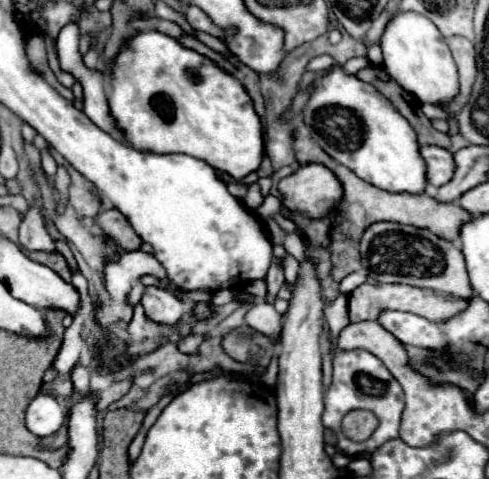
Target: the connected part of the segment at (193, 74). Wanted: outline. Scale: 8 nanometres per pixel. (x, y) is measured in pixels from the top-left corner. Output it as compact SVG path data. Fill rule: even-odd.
M141 31L125 43L109 71L109 79L113 85L109 107L117 127L123 131L125 143L139 151L185 153L207 161L213 169L225 171L235 179L243 179L259 169L263 159L263 131L253 101L245 85L209 57L183 47L177 39L159 31Z

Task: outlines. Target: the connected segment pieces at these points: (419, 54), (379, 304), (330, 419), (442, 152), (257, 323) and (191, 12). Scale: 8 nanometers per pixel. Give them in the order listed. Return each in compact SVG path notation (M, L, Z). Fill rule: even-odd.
M413 11L397 13L387 23L381 35L381 49L383 49L383 67L387 69L387 73L407 93L413 93L421 103L445 105L445 101L453 101L453 97L457 97L455 61L439 29L427 17Z
M363 283L353 293L349 293L349 323L357 321L375 321L381 315L381 309L397 309L397 311L409 311L415 315L421 315L429 321L445 321L463 309L467 309L467 301L443 295L429 289L419 289L411 285L375 285L375 283Z
M337 349L335 351L335 357L333 357L333 399L325 399L323 425L333 429L333 433L337 435L337 447L345 455L349 455L349 457L371 455L385 441L399 437L399 423L401 423L403 407L405 407L405 395L403 395L401 385L373 353L363 351L363 349L355 349L355 351ZM353 409L367 409L379 419L379 427L363 443L355 443L341 433L341 419L345 413L349 413Z
M421 147L421 155L427 161L427 179L433 187L441 187L453 177L455 161L451 151L443 147Z
M257 303L247 315L245 321L249 327L253 327L255 331L267 335L271 341L279 339L281 333L281 315L275 311L275 307L271 303Z
M183 5L185 7L185 15L187 15L187 21L193 29L197 31L205 31L209 35L215 35L215 37L221 37L223 35L223 29L219 29L217 25L213 25L213 21L199 9L199 7L193 7L193 5Z

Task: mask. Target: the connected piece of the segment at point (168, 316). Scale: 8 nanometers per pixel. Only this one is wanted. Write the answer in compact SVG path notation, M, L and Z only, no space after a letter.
M153 285L145 287L141 305L145 309L145 315L157 323L175 325L183 317L181 301L173 293L165 291L161 287L153 287Z

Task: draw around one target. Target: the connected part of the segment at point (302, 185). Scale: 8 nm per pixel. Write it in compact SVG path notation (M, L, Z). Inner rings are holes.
M309 163L285 177L279 183L279 191L287 209L315 219L329 215L343 197L337 175L329 167L317 163Z

